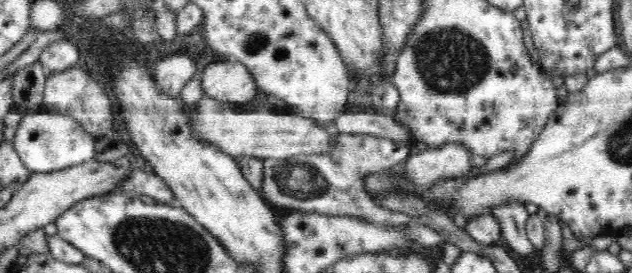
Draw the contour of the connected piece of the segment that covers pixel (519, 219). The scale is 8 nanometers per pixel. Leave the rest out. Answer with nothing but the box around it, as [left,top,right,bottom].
[490,203,537,257]

